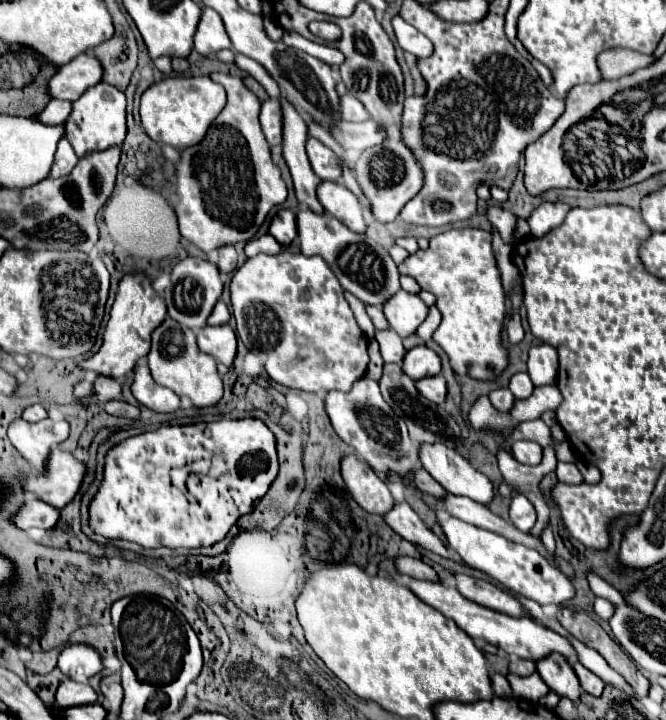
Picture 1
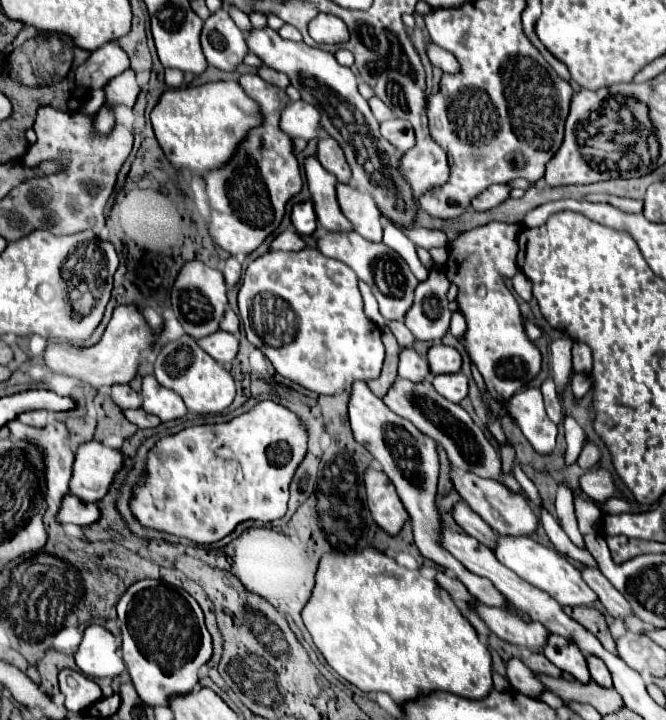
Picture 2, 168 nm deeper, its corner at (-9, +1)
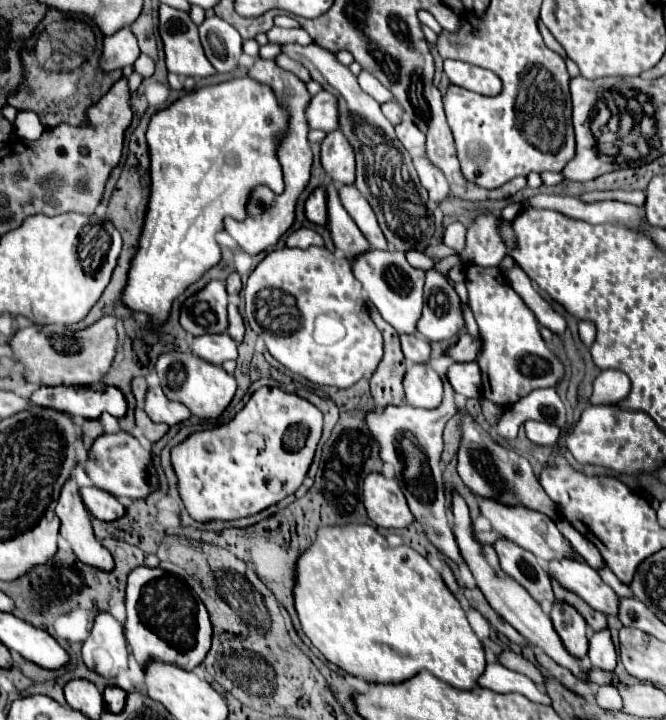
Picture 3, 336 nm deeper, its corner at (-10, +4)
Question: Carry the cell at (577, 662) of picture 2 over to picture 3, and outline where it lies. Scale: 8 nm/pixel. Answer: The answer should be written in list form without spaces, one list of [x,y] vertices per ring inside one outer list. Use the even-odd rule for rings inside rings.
[[[558,602],[550,612],[552,624],[556,634],[562,638],[562,644],[566,646],[568,654],[574,654],[574,658],[582,660],[588,654],[588,628],[584,618],[568,604]]]

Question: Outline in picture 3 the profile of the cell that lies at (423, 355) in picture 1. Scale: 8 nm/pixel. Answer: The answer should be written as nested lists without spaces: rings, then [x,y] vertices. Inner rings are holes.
[[[462,332],[460,340],[446,350],[446,356],[454,362],[472,362],[476,360],[476,354],[480,350],[480,340],[474,340],[470,334]]]

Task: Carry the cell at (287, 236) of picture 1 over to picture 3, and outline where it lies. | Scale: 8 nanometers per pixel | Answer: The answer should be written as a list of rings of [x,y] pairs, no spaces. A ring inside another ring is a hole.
[[[322,186],[316,188],[308,196],[308,200],[304,204],[304,212],[306,212],[306,218],[312,224],[316,224],[316,226],[324,226],[326,224],[326,192],[324,192]]]

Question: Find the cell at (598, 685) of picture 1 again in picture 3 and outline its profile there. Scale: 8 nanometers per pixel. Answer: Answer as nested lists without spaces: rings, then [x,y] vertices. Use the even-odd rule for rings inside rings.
[[[608,630],[590,632],[588,642],[590,642],[588,658],[590,658],[592,666],[600,668],[600,670],[606,670],[606,672],[614,672],[614,668],[616,668],[616,650],[612,646],[610,632]]]

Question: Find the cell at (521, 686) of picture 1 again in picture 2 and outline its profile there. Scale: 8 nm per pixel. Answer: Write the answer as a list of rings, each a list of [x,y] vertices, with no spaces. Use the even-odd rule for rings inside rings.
[[[511,659],[507,663],[507,677],[509,677],[509,683],[515,691],[523,693],[523,695],[529,695],[529,697],[537,697],[539,693],[543,693],[543,689],[539,687],[537,679],[535,679],[535,673],[529,671],[521,659]]]

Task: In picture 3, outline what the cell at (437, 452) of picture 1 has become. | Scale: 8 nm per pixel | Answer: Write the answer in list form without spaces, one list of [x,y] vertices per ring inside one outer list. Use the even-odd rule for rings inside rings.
[[[480,498],[480,512],[490,520],[494,532],[516,542],[540,560],[550,562],[572,556],[572,546],[568,544],[568,540],[558,532],[556,524],[546,518],[546,514],[538,514],[538,510],[526,510],[526,506],[502,506],[502,502],[494,502],[492,498]]]

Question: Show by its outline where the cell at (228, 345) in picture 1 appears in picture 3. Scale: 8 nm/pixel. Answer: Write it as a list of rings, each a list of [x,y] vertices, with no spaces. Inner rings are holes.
[[[228,332],[222,334],[206,334],[198,336],[192,342],[192,352],[200,358],[206,358],[212,364],[222,364],[224,360],[236,360],[236,342],[228,336]]]

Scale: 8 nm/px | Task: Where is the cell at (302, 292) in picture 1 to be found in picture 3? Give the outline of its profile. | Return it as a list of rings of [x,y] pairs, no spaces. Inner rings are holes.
[[[280,248],[254,268],[246,282],[246,320],[250,328],[264,340],[268,352],[290,372],[304,376],[320,386],[350,388],[364,374],[378,368],[384,356],[382,334],[372,322],[366,302],[362,298],[362,284],[354,278],[344,256],[328,252],[326,248]]]

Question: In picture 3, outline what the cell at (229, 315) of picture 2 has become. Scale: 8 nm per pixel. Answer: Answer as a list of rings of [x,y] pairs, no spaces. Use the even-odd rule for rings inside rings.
[[[234,304],[228,306],[228,334],[236,342],[242,342],[242,338],[244,338],[244,322],[242,322],[242,316],[238,314],[238,308]]]

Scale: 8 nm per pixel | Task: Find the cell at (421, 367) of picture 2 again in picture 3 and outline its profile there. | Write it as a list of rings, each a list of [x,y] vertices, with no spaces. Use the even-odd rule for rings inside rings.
[[[428,362],[410,366],[404,376],[404,392],[410,406],[436,408],[442,402],[442,378]]]

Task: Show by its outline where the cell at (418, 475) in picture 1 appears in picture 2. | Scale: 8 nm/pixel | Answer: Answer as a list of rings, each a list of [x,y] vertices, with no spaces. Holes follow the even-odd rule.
[[[459,501],[455,505],[455,521],[463,527],[467,535],[475,537],[489,549],[497,545],[497,535],[493,533],[493,529],[489,529],[489,525],[485,525],[485,521],[481,521],[481,517],[477,517],[477,513],[473,513],[469,505],[465,505],[465,501]]]

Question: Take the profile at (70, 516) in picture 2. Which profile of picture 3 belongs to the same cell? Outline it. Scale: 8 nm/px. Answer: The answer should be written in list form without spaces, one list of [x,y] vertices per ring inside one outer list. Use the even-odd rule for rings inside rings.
[[[80,488],[80,496],[82,496],[86,510],[98,520],[110,522],[124,514],[124,506],[112,494],[100,488]]]

